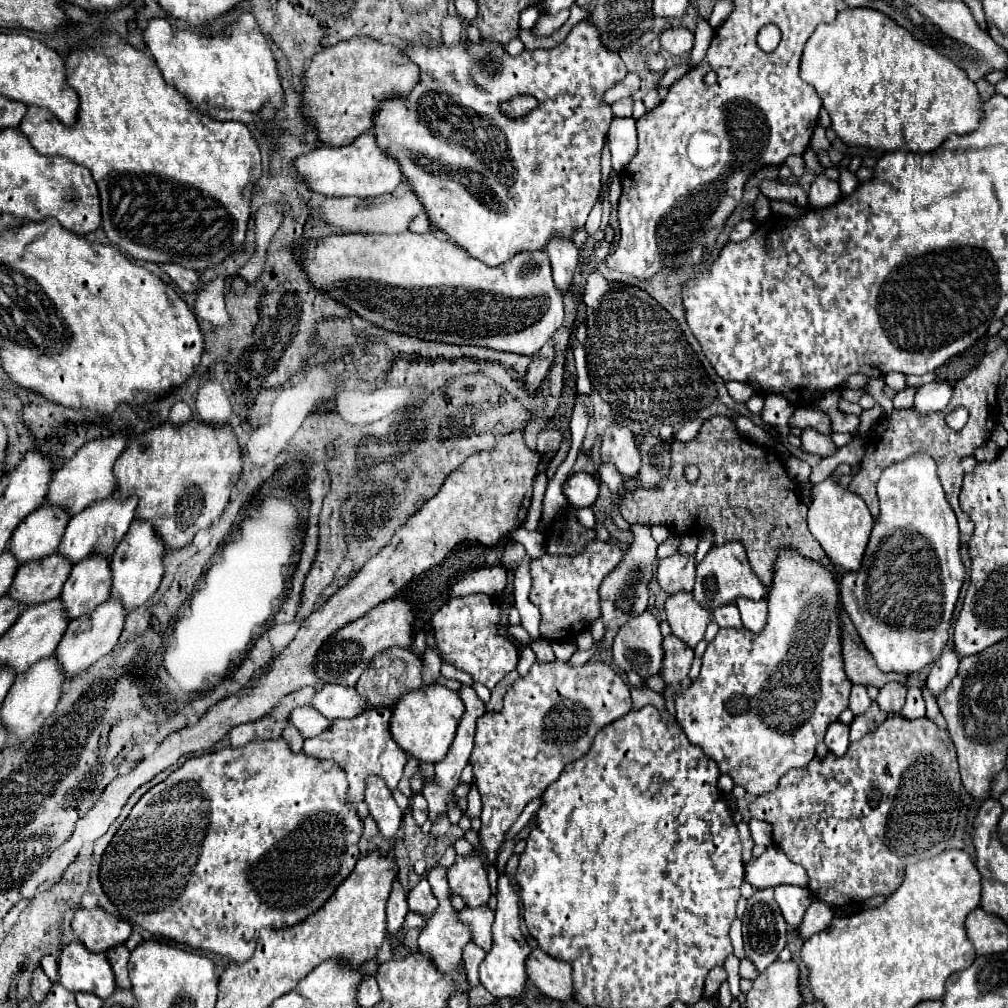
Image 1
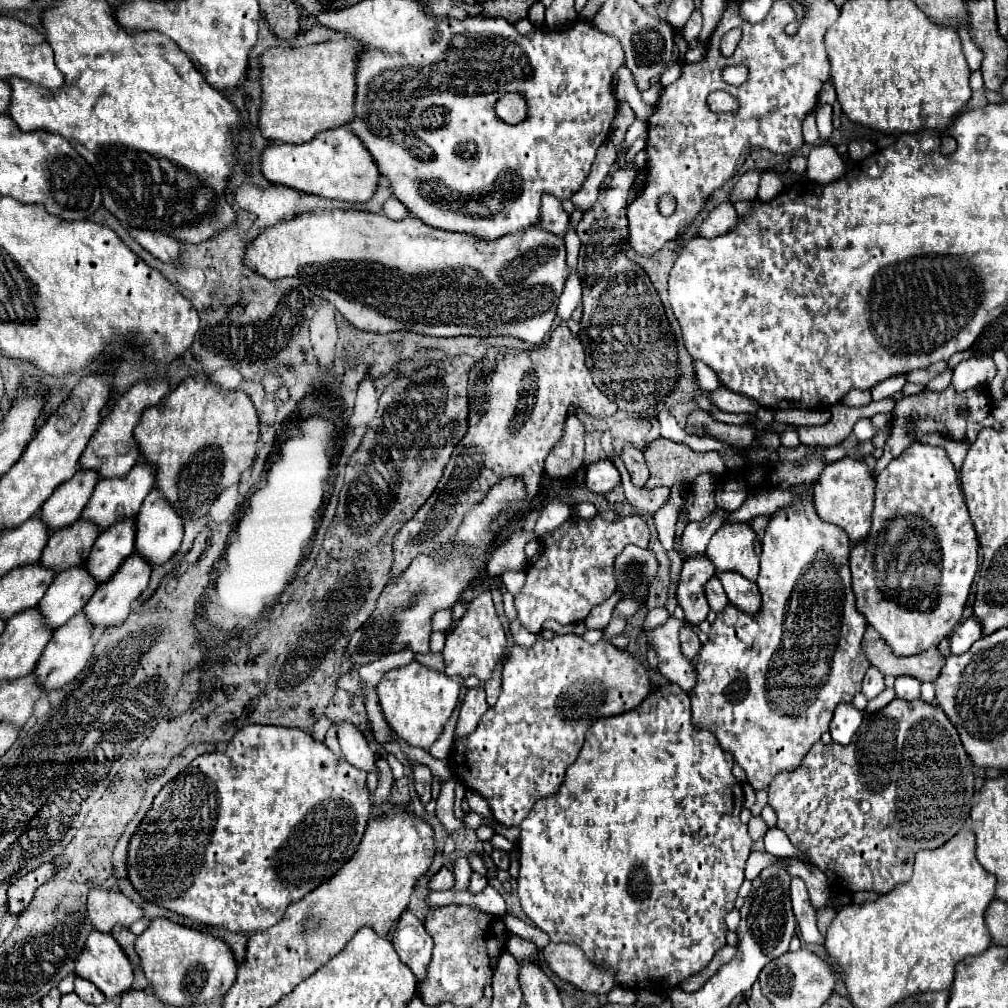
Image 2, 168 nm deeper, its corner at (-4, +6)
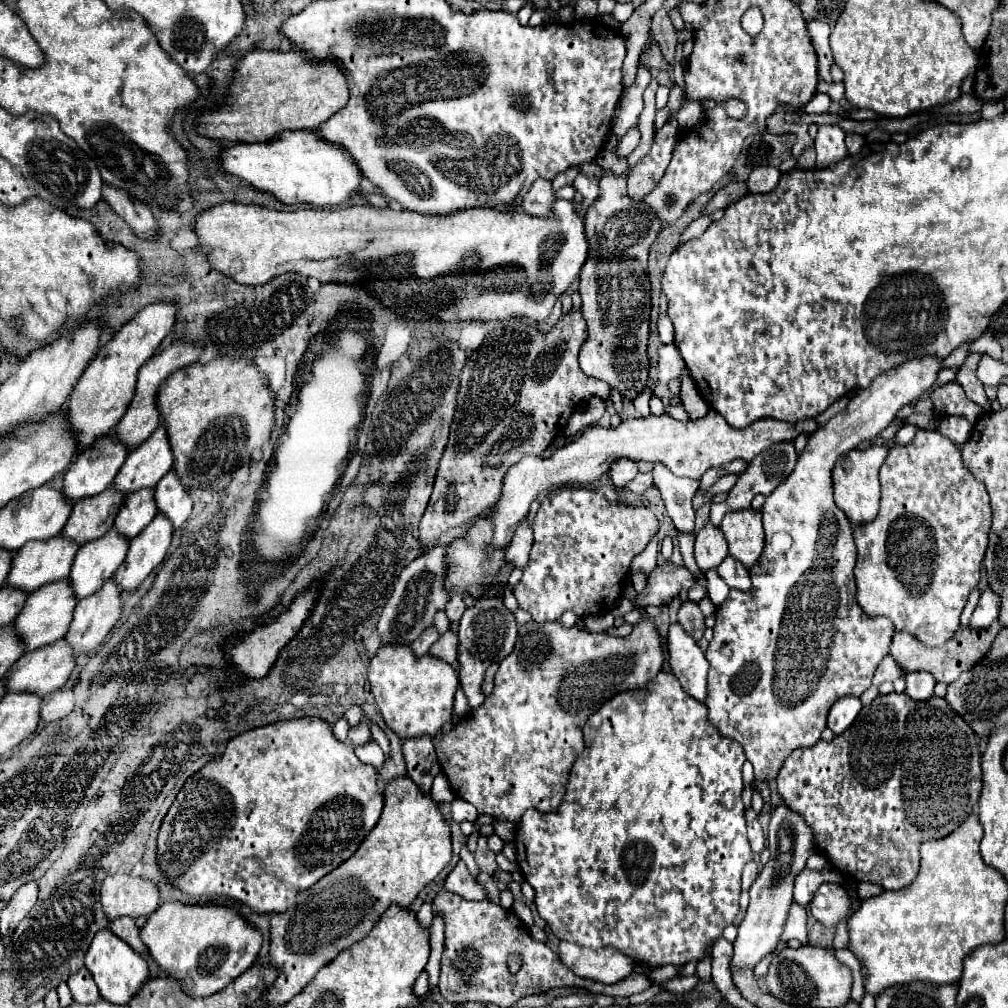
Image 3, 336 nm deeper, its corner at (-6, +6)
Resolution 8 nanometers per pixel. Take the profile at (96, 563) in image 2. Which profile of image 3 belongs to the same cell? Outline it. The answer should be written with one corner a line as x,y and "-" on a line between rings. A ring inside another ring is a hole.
139,489
131,495
127,495
123,507
119,509
119,515
115,519
115,529
133,539
139,535
151,519
157,515
155,507
155,489

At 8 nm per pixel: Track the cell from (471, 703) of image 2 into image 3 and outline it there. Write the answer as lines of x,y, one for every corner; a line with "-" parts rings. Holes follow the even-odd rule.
483,597
473,607
469,607
465,615
461,617
459,647
457,647
457,667
459,667
457,673
459,673
461,687
469,699
471,711
479,707
485,699
485,695
481,693
481,683
483,683
487,667
493,661
509,655
509,651
515,645
515,637
517,637
517,621
515,621
515,615
503,605
503,599

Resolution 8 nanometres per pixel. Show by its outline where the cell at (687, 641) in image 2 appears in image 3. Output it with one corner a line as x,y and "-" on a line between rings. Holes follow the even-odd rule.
685,601
681,607
679,607
679,623
681,627
695,639
699,641
703,637
703,631
705,631
705,625
703,625
703,613
699,611
699,605
695,601

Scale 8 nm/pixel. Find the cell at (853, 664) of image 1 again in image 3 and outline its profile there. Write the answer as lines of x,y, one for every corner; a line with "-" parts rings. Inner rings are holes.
993,621
987,629
957,629
957,633
941,647
927,647
923,645
915,635
909,635
905,631
897,631
893,635
893,643
891,643
891,655
895,655
895,659
899,659
899,665
911,673
911,671
929,671
931,675
935,675
937,681
945,681
945,683
953,683
955,679
959,679
961,673
971,671
971,667
975,667
977,663
981,663
981,659
989,653
997,633
1003,629
1003,625
999,621

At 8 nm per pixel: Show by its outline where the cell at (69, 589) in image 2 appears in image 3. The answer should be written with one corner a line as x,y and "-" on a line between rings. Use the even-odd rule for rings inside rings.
115,527
107,531
95,543
85,543
79,549
75,563
71,567
71,585
79,599
95,593
105,579
113,577
119,565
123,563
129,549
129,539
123,537

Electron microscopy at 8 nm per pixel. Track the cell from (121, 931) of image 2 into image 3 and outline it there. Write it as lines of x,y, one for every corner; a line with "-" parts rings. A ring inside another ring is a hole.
133,917
113,919
113,921
109,923
109,929
111,929
117,937
121,937
125,943
129,943
137,953
141,953
141,955
147,953
147,947
145,947
145,943
143,943
141,937
139,937
139,927
135,925
135,919
133,919

